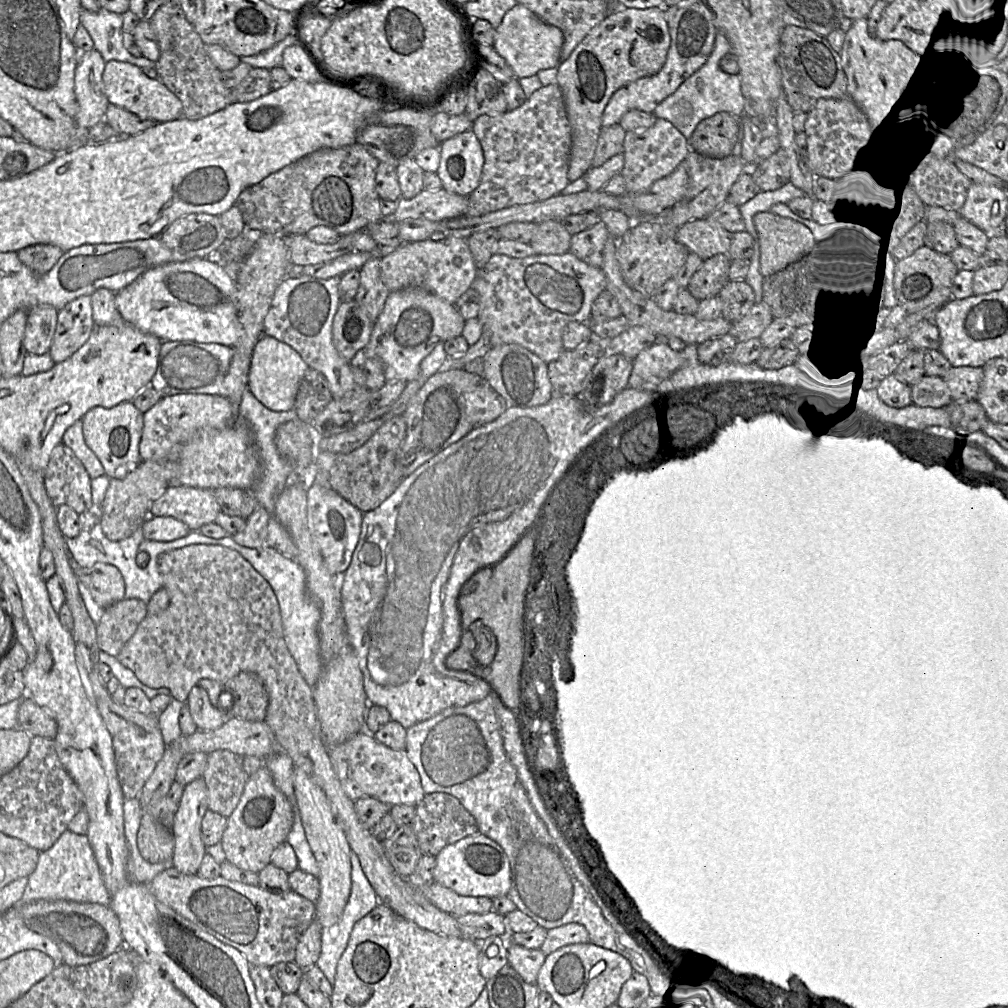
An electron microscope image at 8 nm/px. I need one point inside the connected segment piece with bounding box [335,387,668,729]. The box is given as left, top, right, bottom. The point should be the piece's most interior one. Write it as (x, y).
(464, 509)

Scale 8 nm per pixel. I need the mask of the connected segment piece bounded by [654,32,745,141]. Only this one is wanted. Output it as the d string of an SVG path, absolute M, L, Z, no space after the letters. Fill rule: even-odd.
M723 33L716 35L714 48L705 64L691 75L669 97L663 100L654 110L657 118L671 122L689 141L696 126L704 119L719 112L728 112L740 117L745 111L745 99L741 91L738 74L727 74L720 69L720 60L731 52L731 45Z

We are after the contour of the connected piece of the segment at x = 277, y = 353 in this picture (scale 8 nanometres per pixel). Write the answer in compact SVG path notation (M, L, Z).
M269 335L257 342L251 360L248 389L268 409L287 411L293 409L299 384L309 366L288 344Z

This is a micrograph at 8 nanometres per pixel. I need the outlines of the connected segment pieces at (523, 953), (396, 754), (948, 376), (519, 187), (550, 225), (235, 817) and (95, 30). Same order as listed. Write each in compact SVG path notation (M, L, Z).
M507 943L508 965L527 983L536 984L538 972L545 962L546 955L538 949L527 949L520 945Z
M359 732L347 741L327 747L330 760L345 794L353 801L375 798L389 806L417 806L425 793L420 775L408 759L405 749L392 750L376 741L373 734Z
M951 367L942 377L949 389L952 401L976 400L983 379L982 367Z
M558 84L541 87L514 110L479 116L471 130L482 146L484 165L479 186L467 196L468 209L465 216L476 217L511 206L541 202L560 194L570 183L567 174L572 146L571 126Z
M560 221L542 222L537 227L530 246L537 255L562 255L569 252L571 235Z
M263 765L249 776L236 808L227 819L227 826L220 841L226 861L244 871L259 873L271 863L275 849L286 841L293 825L293 810Z
M101 8L97 12L82 9L80 23L87 30L105 62L116 60L136 65L139 68L152 67L156 62L145 57L132 56L123 45L122 15Z

